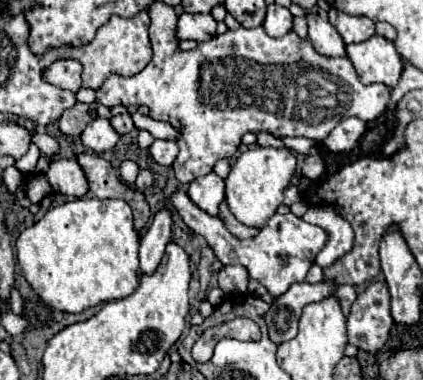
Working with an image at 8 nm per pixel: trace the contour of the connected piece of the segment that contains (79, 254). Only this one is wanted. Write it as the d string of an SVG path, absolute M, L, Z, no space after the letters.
M74 200L52 208L42 220L26 228L16 242L16 258L28 284L56 310L78 314L90 306L122 300L140 286L138 232L132 222L132 208L124 200Z

